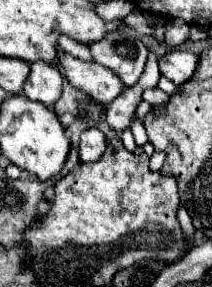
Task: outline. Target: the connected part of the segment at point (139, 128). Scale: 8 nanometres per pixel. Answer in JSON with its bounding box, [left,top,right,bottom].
[129,118,147,146]

